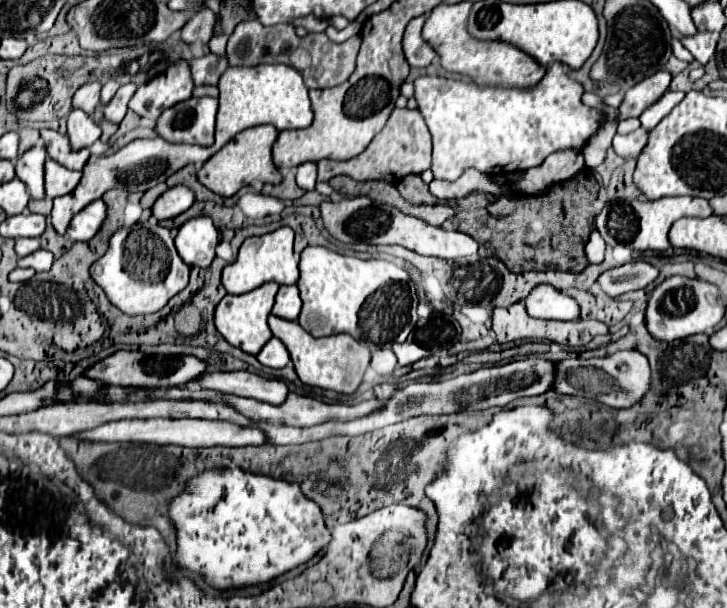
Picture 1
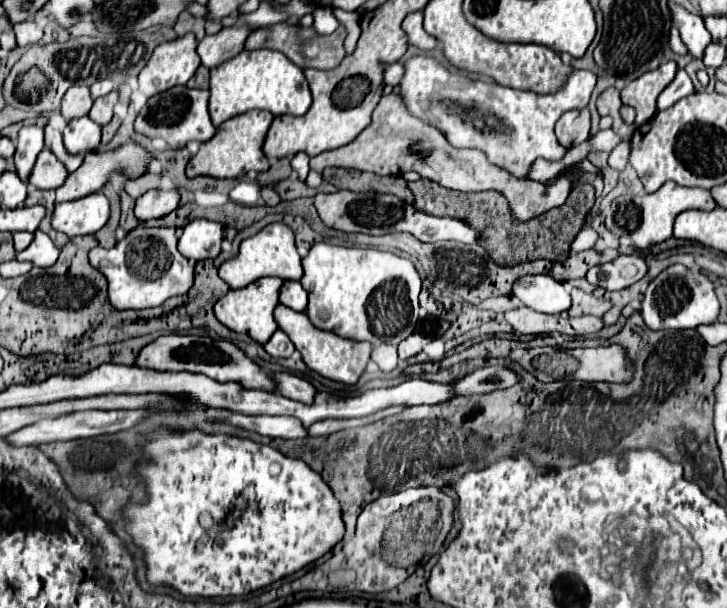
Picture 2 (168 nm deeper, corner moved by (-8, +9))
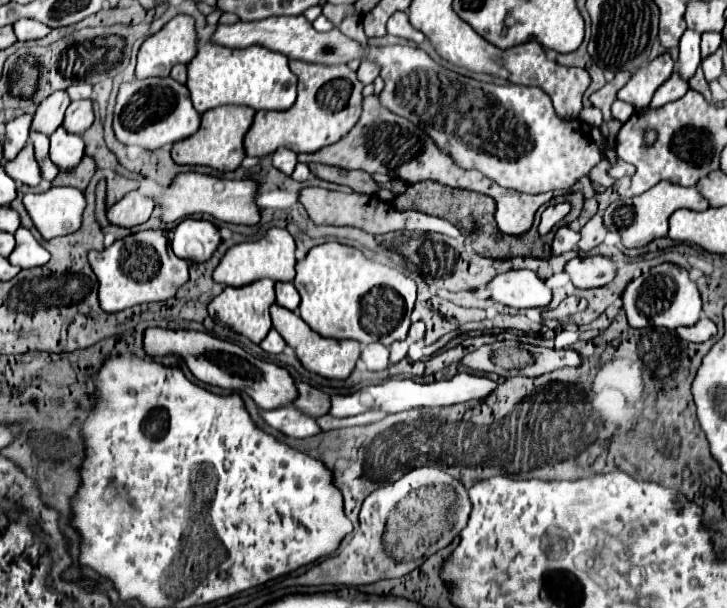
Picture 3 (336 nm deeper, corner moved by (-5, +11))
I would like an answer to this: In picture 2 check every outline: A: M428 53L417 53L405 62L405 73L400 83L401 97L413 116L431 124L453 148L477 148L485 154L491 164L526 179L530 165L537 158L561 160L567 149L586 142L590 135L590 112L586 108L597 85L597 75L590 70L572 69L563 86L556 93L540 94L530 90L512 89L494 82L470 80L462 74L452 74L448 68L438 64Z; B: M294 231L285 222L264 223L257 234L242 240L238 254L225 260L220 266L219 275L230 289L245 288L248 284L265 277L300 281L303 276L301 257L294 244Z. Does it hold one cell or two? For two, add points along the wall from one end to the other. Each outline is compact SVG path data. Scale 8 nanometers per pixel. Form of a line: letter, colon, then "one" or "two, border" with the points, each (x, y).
A: two, border (585, 108), (569, 110), (555, 122), (554, 132), (556, 138), (566, 149)
B: one

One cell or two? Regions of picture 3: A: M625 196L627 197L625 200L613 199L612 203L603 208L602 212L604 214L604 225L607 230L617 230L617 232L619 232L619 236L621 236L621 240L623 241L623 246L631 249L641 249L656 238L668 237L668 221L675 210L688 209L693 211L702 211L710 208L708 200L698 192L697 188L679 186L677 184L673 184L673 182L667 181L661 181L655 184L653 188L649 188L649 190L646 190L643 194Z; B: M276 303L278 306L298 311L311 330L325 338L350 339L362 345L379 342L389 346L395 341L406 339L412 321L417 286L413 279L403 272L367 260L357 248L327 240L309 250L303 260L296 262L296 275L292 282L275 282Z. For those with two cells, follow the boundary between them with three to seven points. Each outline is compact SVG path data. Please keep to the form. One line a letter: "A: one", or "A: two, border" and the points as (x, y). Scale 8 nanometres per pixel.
A: one
B: two, border (292, 282), (299, 296), (298, 310)

